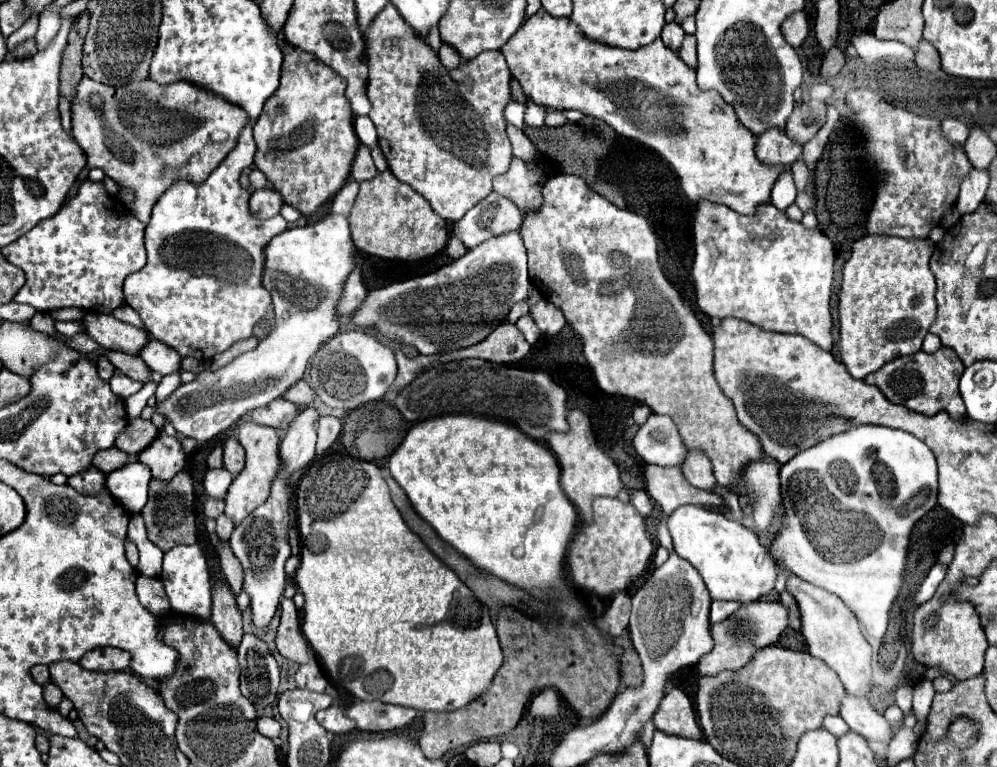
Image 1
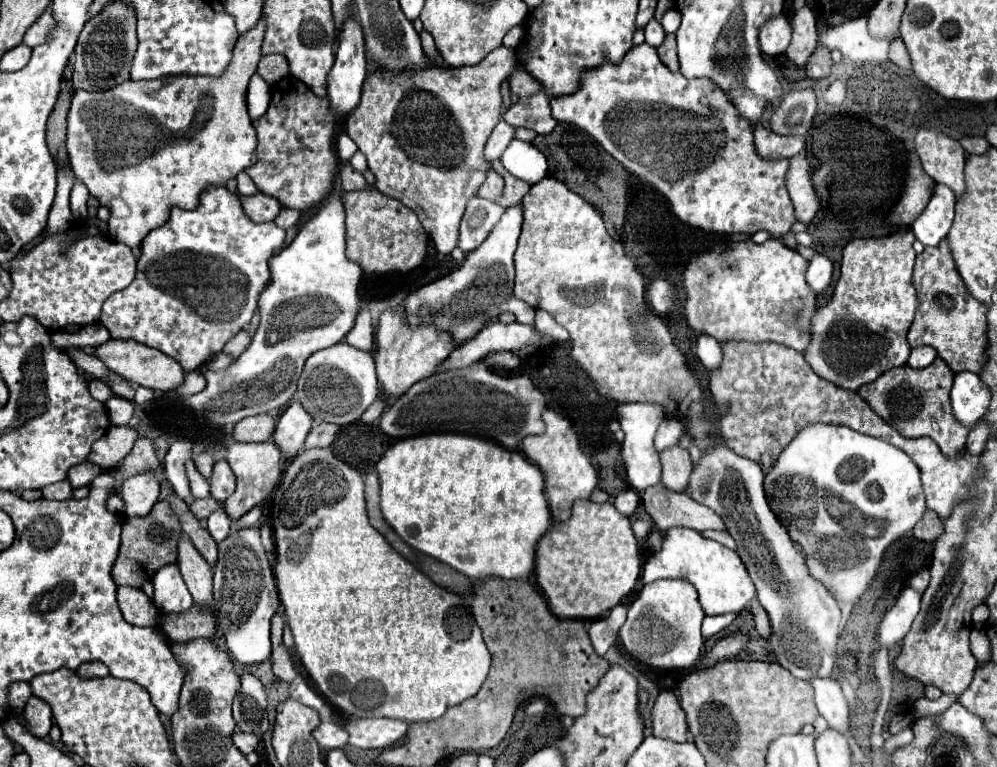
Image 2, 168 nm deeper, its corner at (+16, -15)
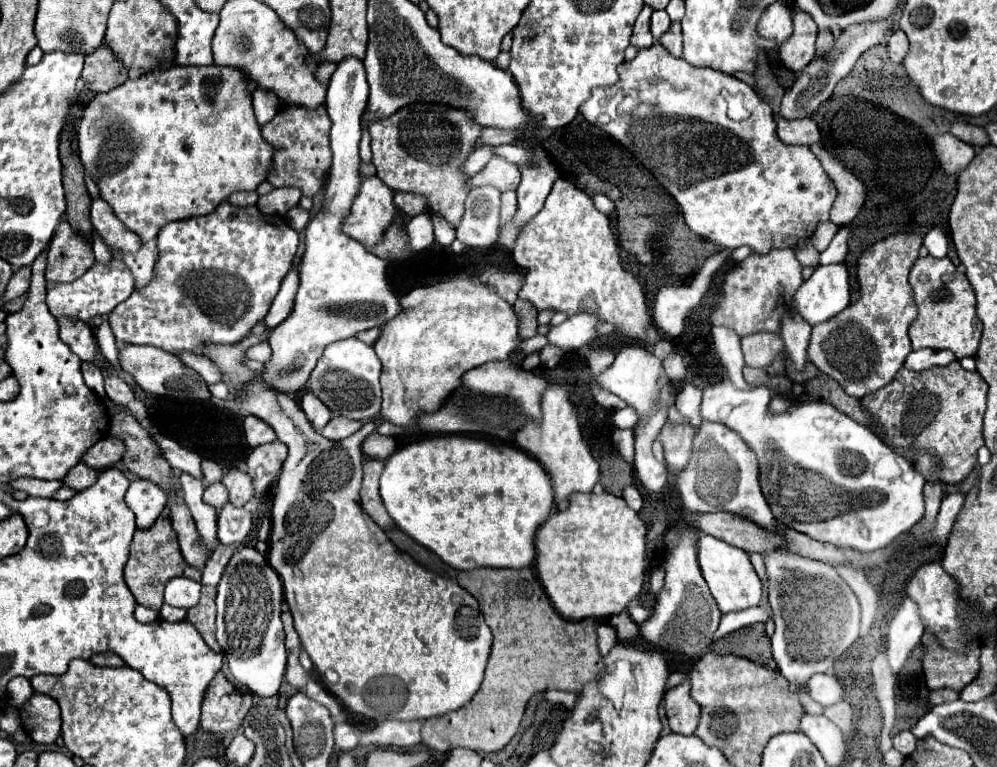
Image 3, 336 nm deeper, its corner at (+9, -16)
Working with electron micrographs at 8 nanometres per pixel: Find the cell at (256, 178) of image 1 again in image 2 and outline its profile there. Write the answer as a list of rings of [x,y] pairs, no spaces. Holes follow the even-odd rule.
[[[240,173],[236,179],[238,179],[238,193],[240,195],[256,195],[258,193],[258,187],[246,173]]]

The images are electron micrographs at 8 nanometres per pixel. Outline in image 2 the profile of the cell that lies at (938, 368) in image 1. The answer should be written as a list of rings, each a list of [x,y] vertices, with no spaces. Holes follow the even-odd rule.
[[[936,359],[932,365],[924,369],[912,369],[912,367],[898,367],[892,371],[886,371],[876,379],[874,383],[868,383],[860,387],[858,395],[866,399],[866,403],[888,423],[894,425],[896,431],[902,437],[930,437],[938,443],[942,453],[949,458],[966,447],[966,440],[970,429],[962,427],[950,405],[950,389],[954,383],[954,373],[948,369],[944,359]]]

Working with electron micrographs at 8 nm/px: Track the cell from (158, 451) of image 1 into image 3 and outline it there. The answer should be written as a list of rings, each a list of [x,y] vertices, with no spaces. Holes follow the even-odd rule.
[[[135,480],[127,490],[125,502],[137,518],[137,528],[151,528],[167,504],[167,494],[149,480]]]

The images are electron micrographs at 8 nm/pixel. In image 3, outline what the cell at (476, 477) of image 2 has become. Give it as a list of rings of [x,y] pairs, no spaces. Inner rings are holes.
[[[455,434],[425,436],[421,440],[413,440],[411,444],[399,448],[397,452],[393,452],[389,456],[389,462],[385,462],[385,468],[381,474],[381,498],[383,498],[383,504],[387,506],[389,516],[393,518],[393,522],[397,524],[399,530],[403,530],[407,536],[411,536],[413,540],[417,540],[419,544],[423,544],[425,548],[435,552],[445,564],[449,564],[457,570],[473,570],[473,568],[481,568],[481,566],[491,566],[491,568],[531,566],[535,562],[535,532],[541,528],[543,520],[547,520],[547,516],[553,510],[551,482],[549,482],[547,472],[543,470],[543,466],[537,460],[525,456],[525,452],[515,450],[515,446],[509,446],[509,444],[493,444],[487,440],[475,440],[475,438],[467,438],[467,436],[455,436]]]

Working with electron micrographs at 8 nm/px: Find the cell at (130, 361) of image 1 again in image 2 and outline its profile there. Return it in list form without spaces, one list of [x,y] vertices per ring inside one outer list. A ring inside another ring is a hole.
[[[70,347],[66,349],[66,353],[72,357],[74,365],[80,367],[82,371],[86,371],[88,375],[96,377],[96,379],[106,379],[108,377],[108,367],[94,355],[86,355],[82,349],[78,347]]]

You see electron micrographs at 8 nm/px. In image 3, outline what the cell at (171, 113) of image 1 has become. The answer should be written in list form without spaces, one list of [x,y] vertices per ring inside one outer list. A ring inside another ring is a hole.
[[[223,66],[165,68],[165,70],[151,72],[151,74],[143,74],[137,80],[127,80],[125,84],[113,88],[107,94],[95,94],[95,98],[83,110],[83,116],[77,126],[77,136],[79,136],[79,154],[81,154],[81,162],[85,166],[85,172],[95,180],[95,184],[101,190],[101,198],[113,208],[115,216],[131,232],[135,232],[143,244],[153,240],[159,234],[159,230],[173,220],[185,220],[185,218],[193,218],[193,216],[211,214],[213,208],[221,200],[225,200],[229,194],[239,192],[239,190],[255,190],[259,186],[259,182],[265,180],[265,174],[267,174],[267,168],[271,166],[271,156],[273,156],[273,148],[263,140],[261,126],[257,124],[257,120],[253,116],[253,104],[251,104],[247,76],[243,76],[243,72],[239,72],[239,68],[223,68]]]

